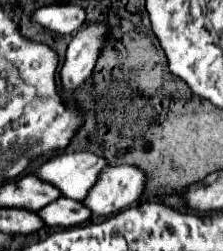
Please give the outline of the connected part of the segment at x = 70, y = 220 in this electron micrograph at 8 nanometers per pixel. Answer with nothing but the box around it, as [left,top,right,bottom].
[40,197,92,227]

